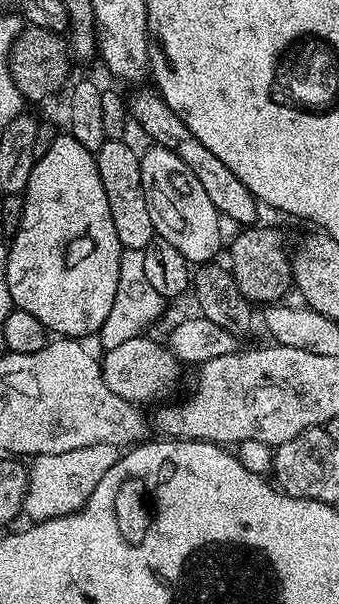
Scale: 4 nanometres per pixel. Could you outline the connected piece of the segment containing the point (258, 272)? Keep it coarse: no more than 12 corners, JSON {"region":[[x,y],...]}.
{"region":[[247,226],[229,269],[255,306],[293,288],[291,257],[275,228]]}

